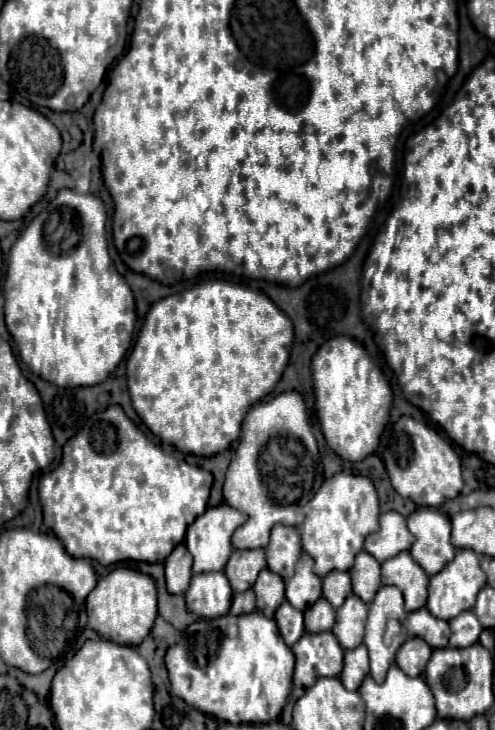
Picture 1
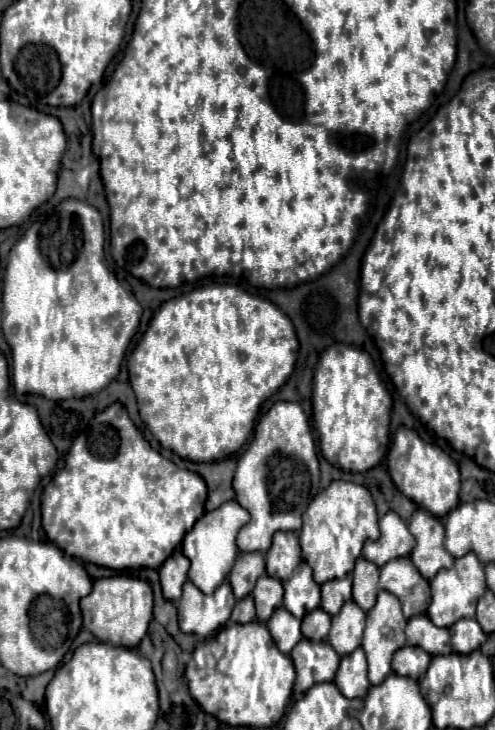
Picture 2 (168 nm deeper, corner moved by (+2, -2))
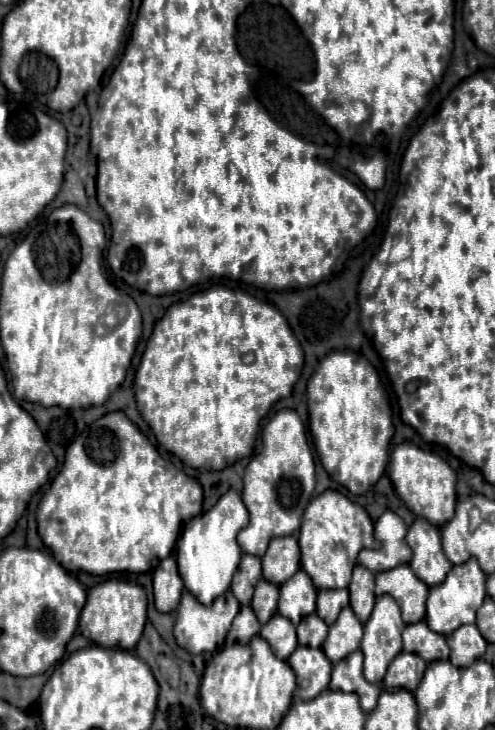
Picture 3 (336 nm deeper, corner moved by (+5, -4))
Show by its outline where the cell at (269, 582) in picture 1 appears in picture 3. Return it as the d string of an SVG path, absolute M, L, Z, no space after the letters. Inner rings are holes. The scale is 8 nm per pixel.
M261 580L255 586L251 608L255 610L261 624L265 624L277 612L277 600L279 600L279 586L275 586L267 580Z

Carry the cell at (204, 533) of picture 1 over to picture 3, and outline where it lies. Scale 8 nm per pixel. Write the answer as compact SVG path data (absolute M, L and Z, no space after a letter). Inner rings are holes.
M229 490L209 512L191 518L183 528L183 534L177 542L179 574L185 588L191 590L191 594L195 594L195 598L199 598L199 602L205 606L229 590L235 566L239 566L241 558L237 534L243 526L247 526L247 522L249 514L241 502L241 496L235 490Z

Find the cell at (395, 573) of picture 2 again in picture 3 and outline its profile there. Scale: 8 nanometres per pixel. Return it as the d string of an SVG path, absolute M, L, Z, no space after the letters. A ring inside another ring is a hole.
M407 564L379 572L375 576L375 594L389 594L401 608L405 624L421 622L425 618L425 600L429 586L415 578Z

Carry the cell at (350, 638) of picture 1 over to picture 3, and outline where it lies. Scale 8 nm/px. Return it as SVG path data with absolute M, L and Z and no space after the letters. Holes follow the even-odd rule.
M345 608L335 624L329 626L329 636L323 642L323 652L331 662L343 660L347 654L355 652L363 638L363 624L357 620L355 612L351 608Z

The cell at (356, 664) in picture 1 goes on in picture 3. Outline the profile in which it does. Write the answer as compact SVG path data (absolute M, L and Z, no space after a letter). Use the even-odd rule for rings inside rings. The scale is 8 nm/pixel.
M355 650L341 662L333 666L331 674L331 690L341 690L341 692L355 692L359 696L363 712L371 710L375 706L375 698L379 698L379 686L369 684L363 676L363 652Z

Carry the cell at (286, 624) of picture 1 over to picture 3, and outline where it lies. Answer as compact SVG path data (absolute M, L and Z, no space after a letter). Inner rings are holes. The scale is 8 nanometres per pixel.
M275 614L259 632L259 636L263 640L269 642L271 650L275 652L277 658L287 660L291 650L295 650L297 646L297 634L295 634L295 626L291 624L289 618L283 618L281 614Z

